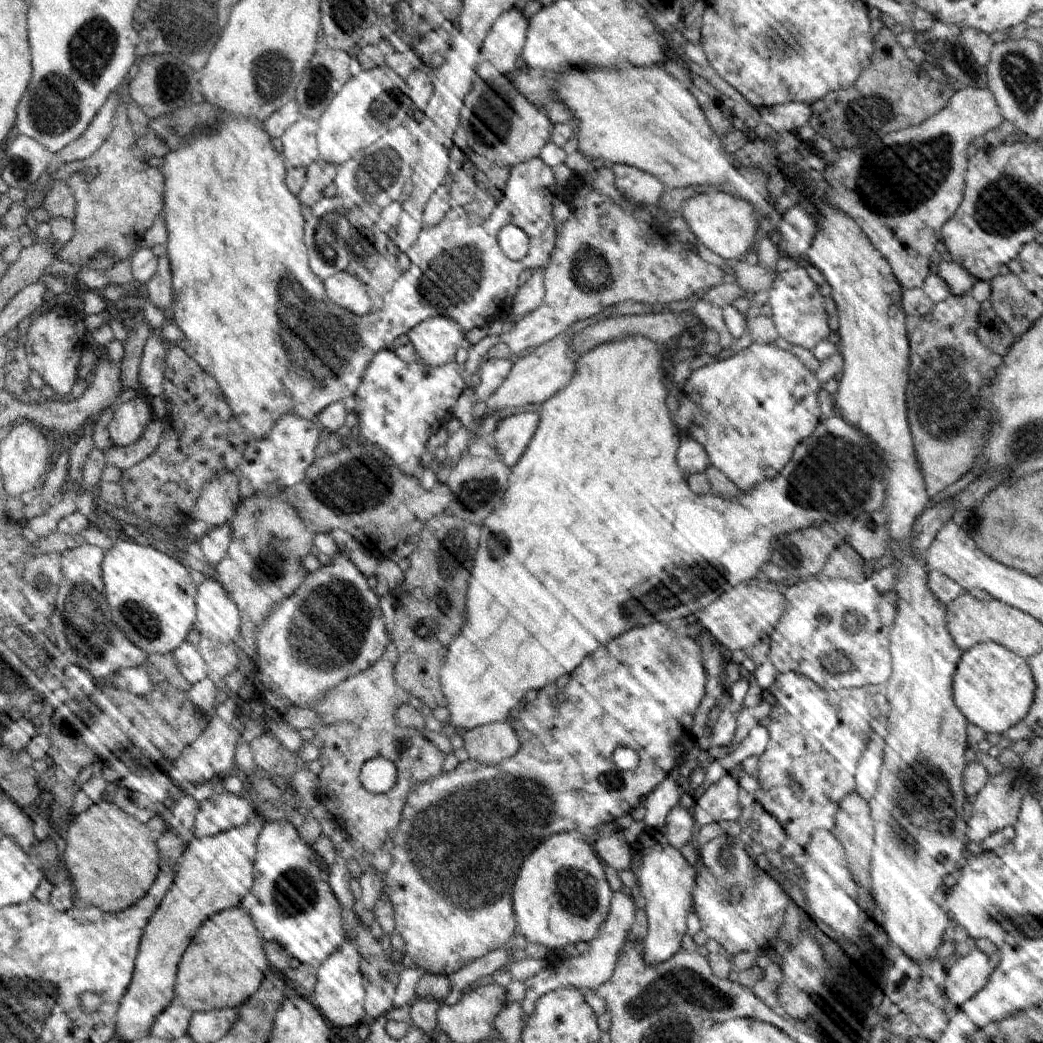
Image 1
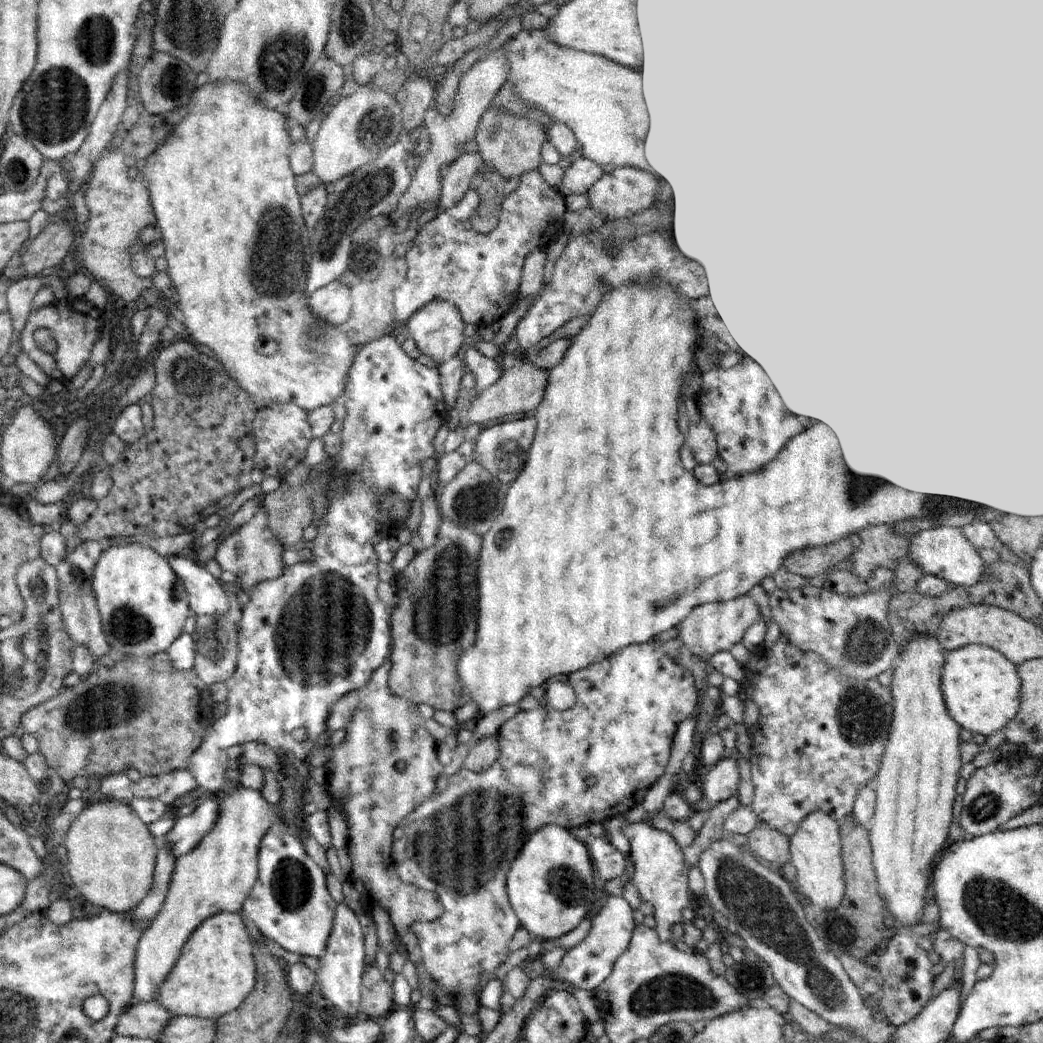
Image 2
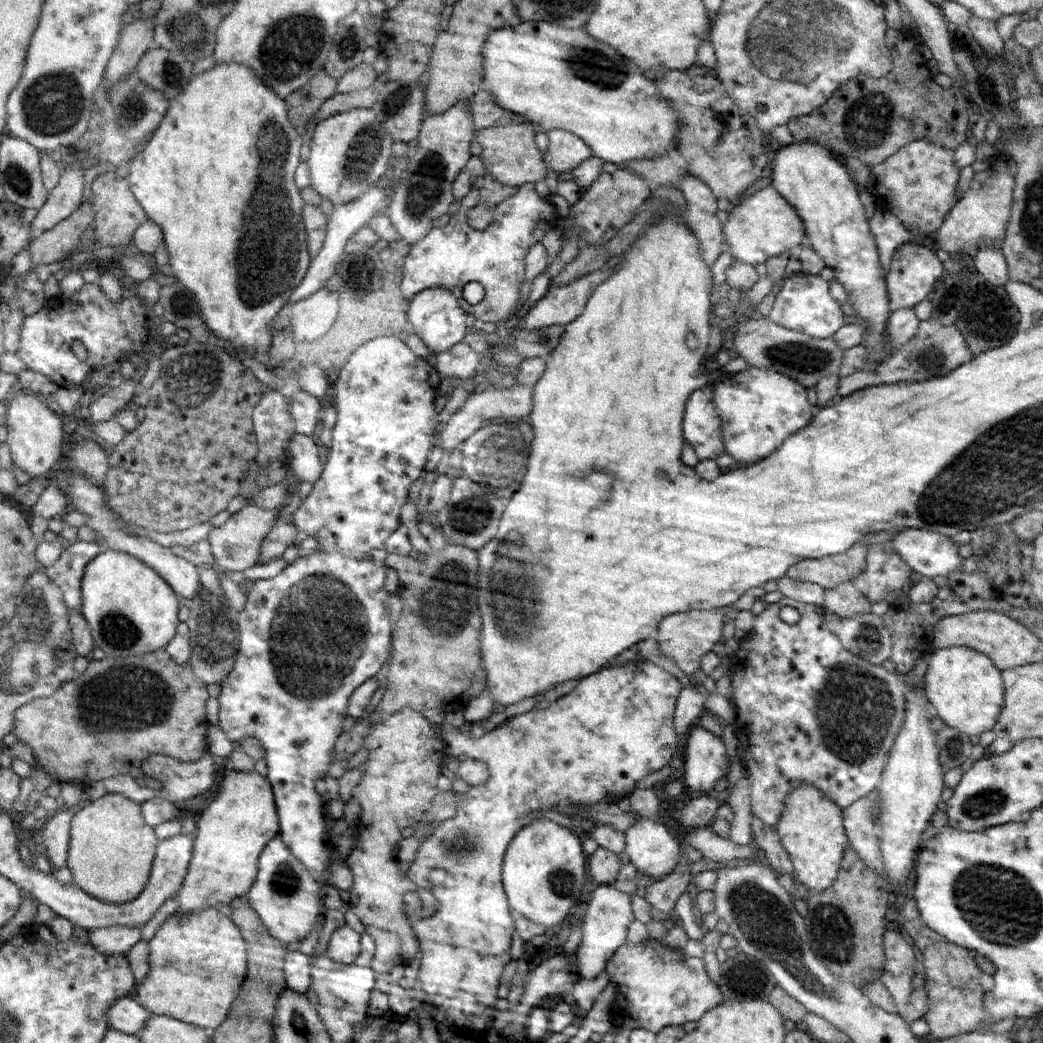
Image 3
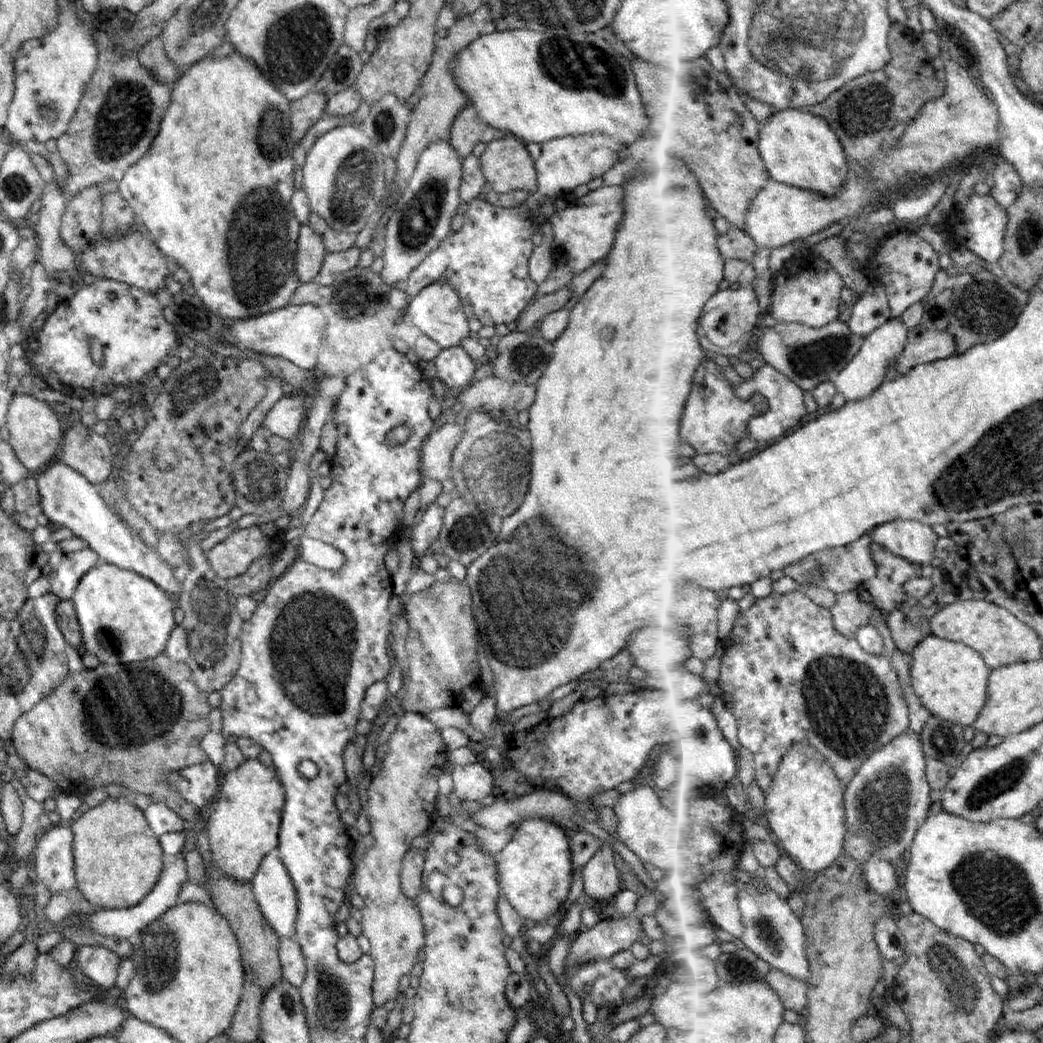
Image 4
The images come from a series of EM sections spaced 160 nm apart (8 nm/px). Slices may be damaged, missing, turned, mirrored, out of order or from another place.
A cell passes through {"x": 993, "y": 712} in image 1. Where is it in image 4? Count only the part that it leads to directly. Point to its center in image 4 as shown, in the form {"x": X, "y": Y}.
{"x": 952, "y": 680}

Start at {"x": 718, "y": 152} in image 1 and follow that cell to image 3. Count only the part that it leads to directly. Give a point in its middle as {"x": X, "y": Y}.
{"x": 560, "y": 78}

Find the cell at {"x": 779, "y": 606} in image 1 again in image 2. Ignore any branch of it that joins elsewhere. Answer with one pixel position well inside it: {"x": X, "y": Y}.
{"x": 712, "y": 627}

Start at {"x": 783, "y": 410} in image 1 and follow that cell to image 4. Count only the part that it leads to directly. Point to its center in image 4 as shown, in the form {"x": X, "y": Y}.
{"x": 786, "y": 410}

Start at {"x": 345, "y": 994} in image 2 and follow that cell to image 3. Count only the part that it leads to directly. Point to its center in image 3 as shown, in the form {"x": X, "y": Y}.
{"x": 344, "y": 947}

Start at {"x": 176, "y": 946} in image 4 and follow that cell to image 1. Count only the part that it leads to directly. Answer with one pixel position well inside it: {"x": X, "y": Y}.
{"x": 227, "y": 964}

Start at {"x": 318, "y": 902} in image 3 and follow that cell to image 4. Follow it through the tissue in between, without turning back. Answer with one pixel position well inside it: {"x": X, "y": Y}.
{"x": 274, "y": 889}

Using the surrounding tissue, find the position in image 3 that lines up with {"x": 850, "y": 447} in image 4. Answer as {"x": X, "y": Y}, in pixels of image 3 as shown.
{"x": 850, "y": 454}

